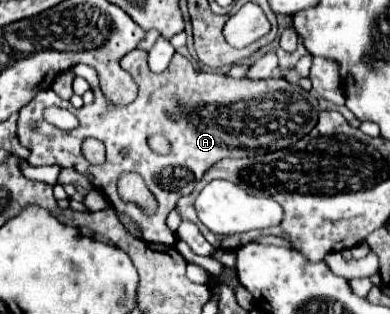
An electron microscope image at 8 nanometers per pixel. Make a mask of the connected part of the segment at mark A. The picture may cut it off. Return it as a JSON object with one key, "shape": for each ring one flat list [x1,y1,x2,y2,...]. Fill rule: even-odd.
{"shape":[[142,50,128,52,120,60,120,66,138,84,138,96,132,104,112,106,100,90,96,70,78,64,72,70,76,76,86,78,92,86,96,98,94,104,76,110,70,102,60,100,54,92,40,92,20,110,18,138,26,148,30,148,30,156,26,158,30,166,58,164,62,168,78,170,80,174,90,178,96,190,100,190,116,210,126,212,142,228,142,236,148,242,160,242,166,246,172,246,176,242,174,232,166,226,166,216,182,196,194,190,194,184,204,178,204,172,208,172,212,164,222,158,244,158,280,150,304,138,318,122,318,98,312,92,290,84,284,78,234,80,224,74,196,72,190,60,186,60,182,54,174,54,170,66,164,72,154,74,148,68,146,52],[46,106,60,106,70,110,78,118,80,126,64,132,48,124,42,118],[166,110,176,114,178,120,172,122,164,114],[152,134,162,134,170,140,170,156,152,154,146,144,148,136],[86,138,96,138,106,146,104,164,94,166,84,158,80,146],[134,142,138,146,138,152,134,152],[122,172,138,172,146,180,146,186,150,188,150,192,154,192,154,198,158,202,154,214,146,214,140,206,118,206,116,180]]}

